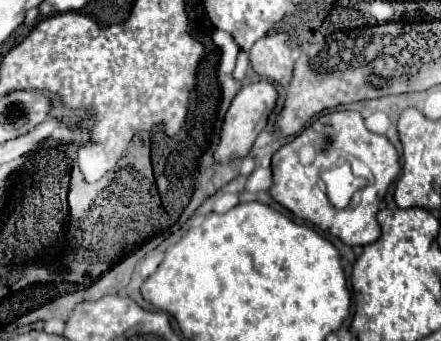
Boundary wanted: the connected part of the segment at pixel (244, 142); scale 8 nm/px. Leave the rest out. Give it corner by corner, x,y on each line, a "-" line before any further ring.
260,80
260,82
254,82
254,84
240,88
240,92
230,102
230,108
226,112
226,118
224,118
224,124
220,130
220,142
214,150
214,160
218,164
230,164
232,160
248,156
248,152
256,140
256,134
260,134
264,130
268,114
274,110
276,96
278,94
276,94
274,86
266,80

